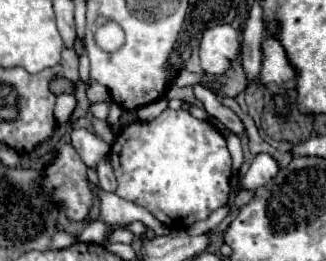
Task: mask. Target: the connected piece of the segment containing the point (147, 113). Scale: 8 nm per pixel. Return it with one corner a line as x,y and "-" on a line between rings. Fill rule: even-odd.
165,97
158,99
151,104
141,106
137,109
138,119
140,121
153,120
155,117
159,116
168,107
169,100

